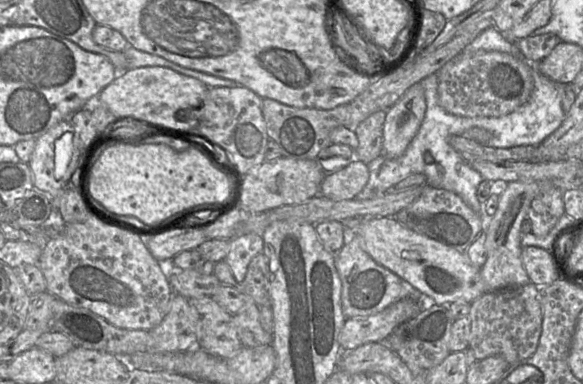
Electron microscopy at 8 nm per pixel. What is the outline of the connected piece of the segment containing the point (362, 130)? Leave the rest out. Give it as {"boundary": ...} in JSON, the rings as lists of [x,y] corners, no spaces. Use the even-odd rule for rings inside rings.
{"boundary":[[[386,110],[373,113],[362,121],[354,132],[358,138],[356,159],[368,164],[383,154],[383,126]]]}

